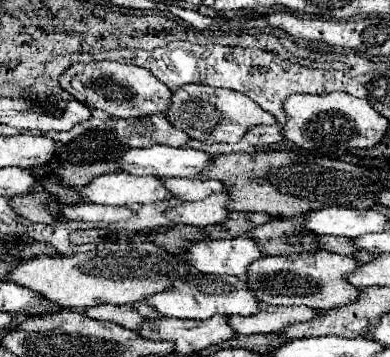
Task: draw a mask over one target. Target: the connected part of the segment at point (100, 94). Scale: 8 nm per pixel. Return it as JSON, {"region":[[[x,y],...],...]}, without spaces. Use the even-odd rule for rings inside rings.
{"region":[[[91,61],[75,63],[61,75],[61,87],[73,95],[77,101],[91,109],[103,109],[111,117],[143,117],[143,115],[165,115],[171,107],[171,89],[163,85],[149,69],[123,65],[113,61]]]}

